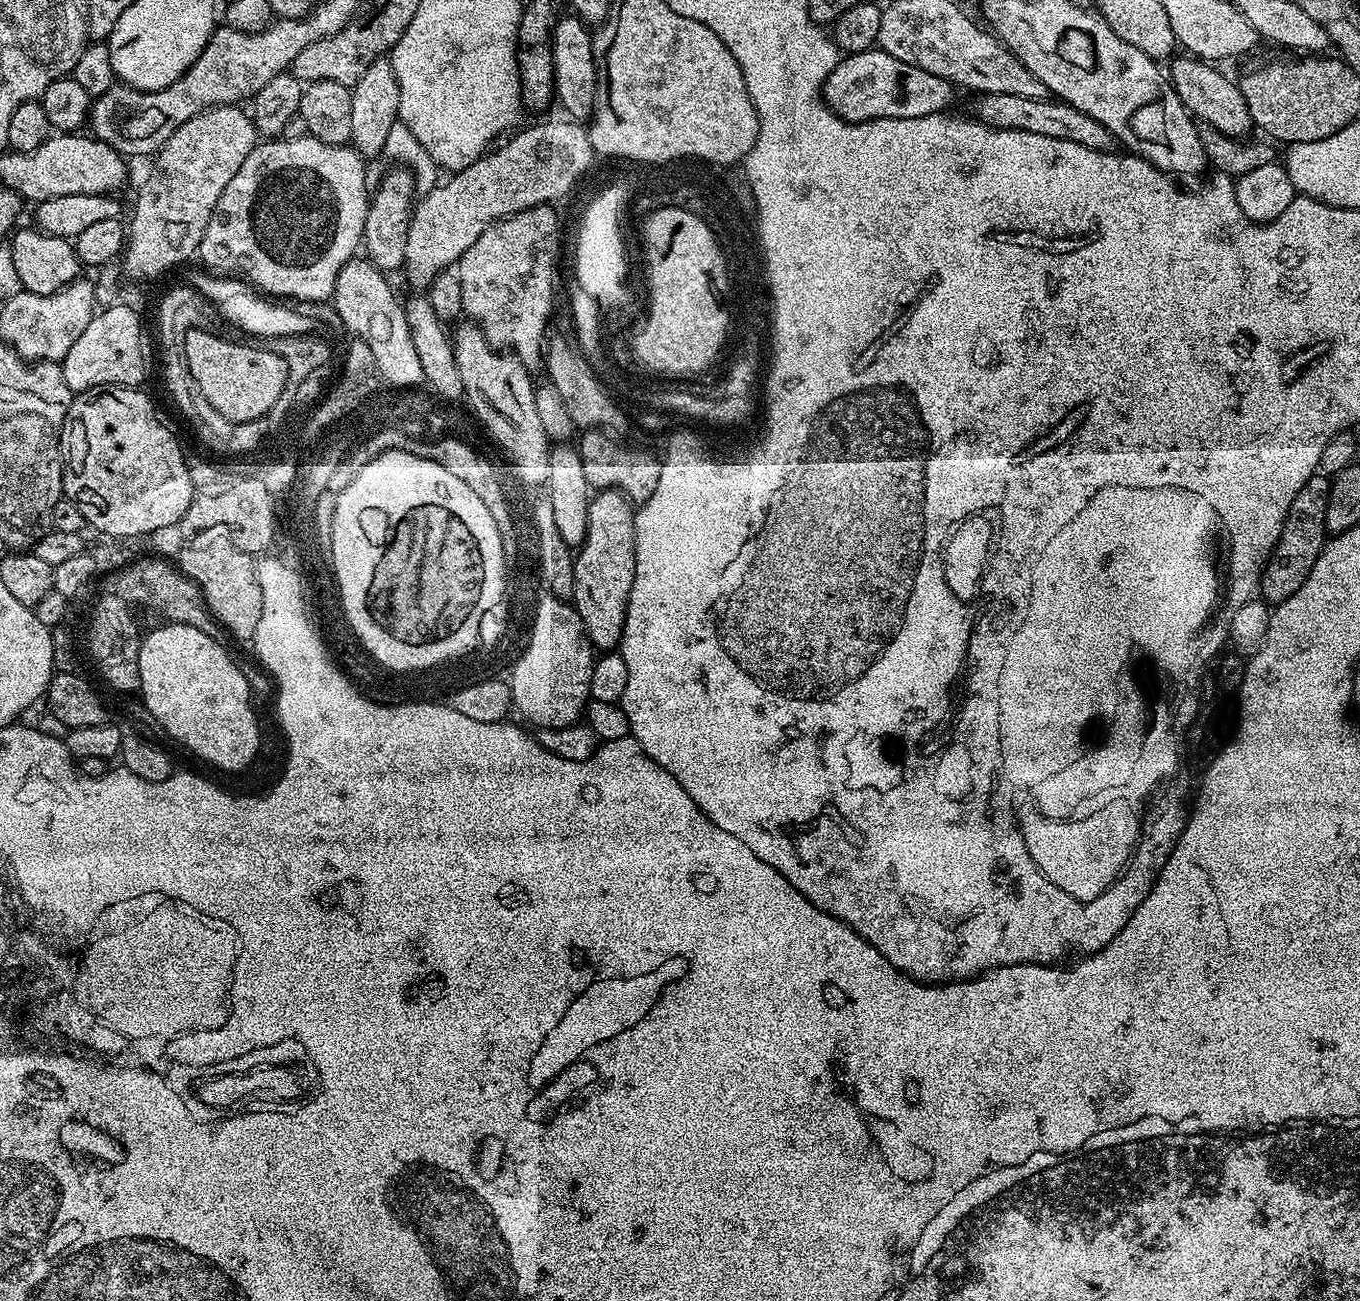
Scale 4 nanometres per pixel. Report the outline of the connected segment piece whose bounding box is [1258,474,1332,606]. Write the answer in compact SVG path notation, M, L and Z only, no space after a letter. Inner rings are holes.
M1323 474L1311 476L1298 490L1294 502L1290 502L1290 510L1286 514L1286 522L1282 526L1282 534L1266 562L1266 566L1258 576L1258 592L1269 605L1281 604L1290 598L1306 582L1314 562L1326 543L1326 502L1330 498L1332 481Z

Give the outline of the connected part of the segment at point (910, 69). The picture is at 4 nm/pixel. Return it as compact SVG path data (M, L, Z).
M877 46L868 49L867 52L854 52L841 58L841 60L834 66L832 73L826 78L822 99L837 116L841 116L842 119L848 120L852 124L861 124L867 120L881 120L882 118L922 118L923 116L934 116L947 113L949 109L951 109L948 107L952 104L952 92L954 93L954 86L946 78L938 78L938 74L930 74L926 70L919 68L919 66L910 66L910 62L898 62L898 58L886 54L879 48L879 46Z

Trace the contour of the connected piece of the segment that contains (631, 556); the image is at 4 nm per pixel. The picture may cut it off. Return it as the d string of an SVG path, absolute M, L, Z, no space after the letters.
M600 490L592 496L586 538L574 556L574 590L572 607L582 618L584 632L592 643L593 649L601 653L610 652L620 647L624 633L624 619L628 609L630 590L634 586L636 573L636 512L628 497L615 490Z

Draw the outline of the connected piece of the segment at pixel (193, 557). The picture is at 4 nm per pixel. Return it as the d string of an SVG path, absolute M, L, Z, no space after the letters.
M231 542L225 544L196 544L180 552L178 567L191 578L201 592L217 624L225 633L240 640L251 641L262 618L262 590L256 577L256 560L253 553L243 552Z

